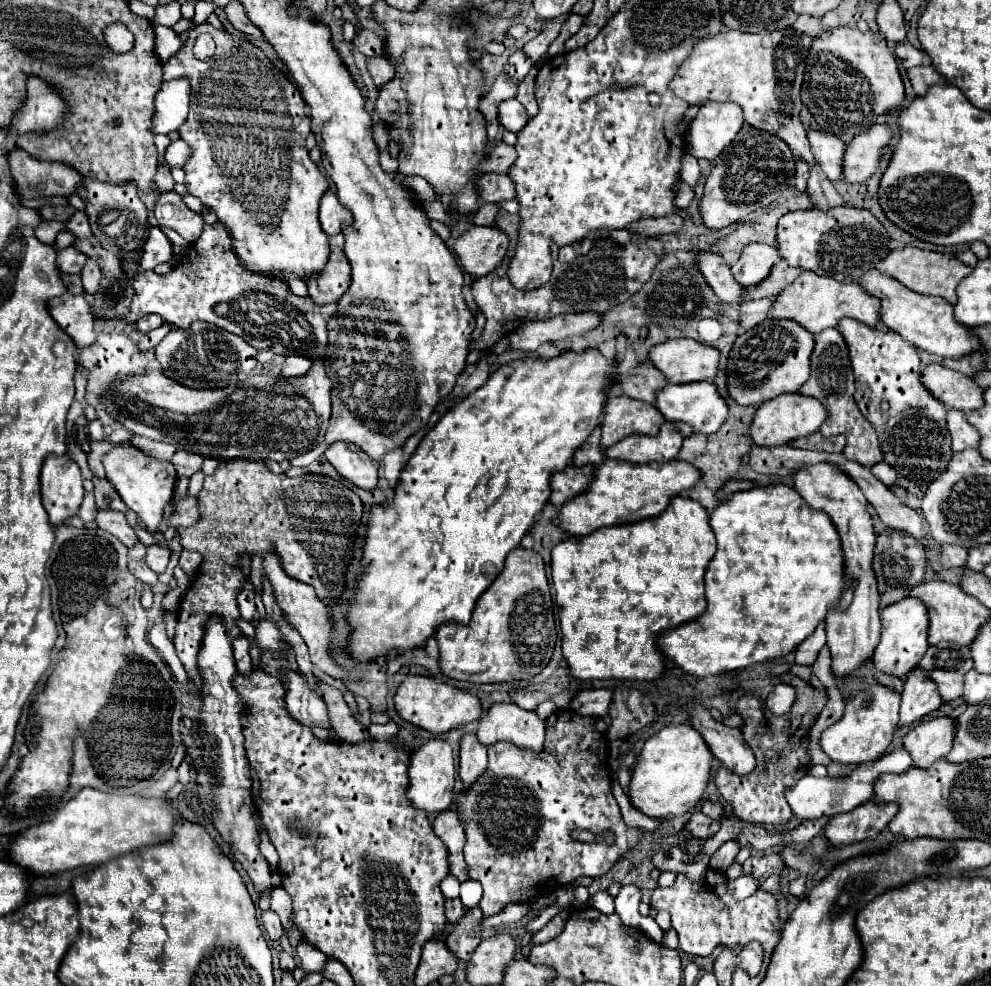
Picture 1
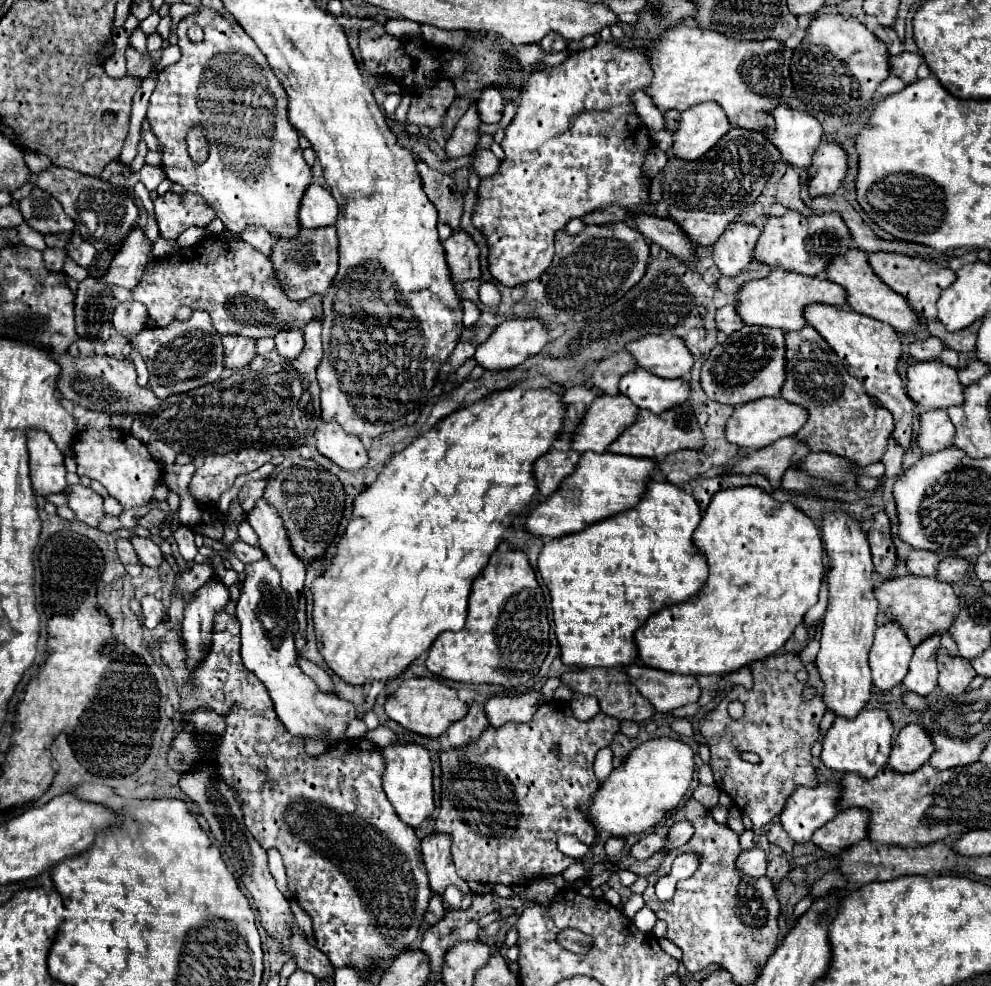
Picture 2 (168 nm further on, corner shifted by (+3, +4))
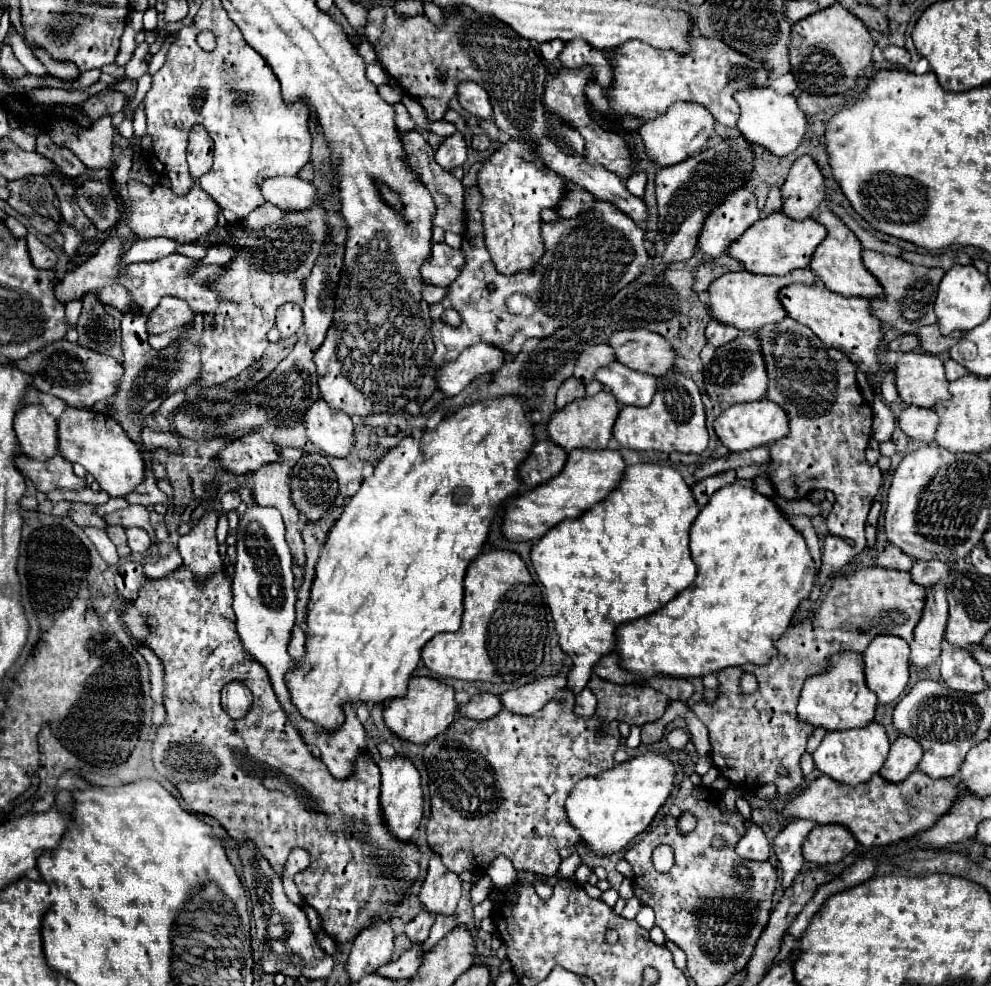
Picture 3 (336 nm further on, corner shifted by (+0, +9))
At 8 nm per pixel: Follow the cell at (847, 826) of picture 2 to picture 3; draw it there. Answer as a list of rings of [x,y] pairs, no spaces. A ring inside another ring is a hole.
[[[815,826],[803,842],[803,858],[813,864],[833,864],[855,850],[857,842],[843,826]]]

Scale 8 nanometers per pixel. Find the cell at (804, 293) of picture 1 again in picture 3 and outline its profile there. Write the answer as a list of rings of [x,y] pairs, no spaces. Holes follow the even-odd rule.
[[[809,268],[793,270],[791,274],[785,274],[785,276],[759,276],[759,274],[749,274],[745,270],[723,274],[723,276],[715,278],[707,288],[709,314],[713,320],[717,320],[725,326],[735,326],[741,332],[757,330],[757,328],[771,324],[771,322],[781,322],[787,314],[785,314],[777,296],[783,286],[793,284],[793,282],[811,284],[811,282],[815,282],[815,274]]]

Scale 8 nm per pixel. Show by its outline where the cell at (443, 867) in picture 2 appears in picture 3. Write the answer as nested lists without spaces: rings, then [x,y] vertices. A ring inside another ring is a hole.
[[[431,856],[427,876],[423,880],[419,902],[429,914],[451,916],[461,898],[461,878],[449,872],[439,856]]]

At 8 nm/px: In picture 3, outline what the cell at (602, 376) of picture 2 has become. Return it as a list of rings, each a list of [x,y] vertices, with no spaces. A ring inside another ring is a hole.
[[[595,344],[595,346],[589,346],[587,350],[583,350],[575,362],[575,372],[573,376],[579,378],[579,382],[587,384],[593,380],[595,372],[613,362],[615,360],[615,354],[613,354],[613,348],[609,344]]]

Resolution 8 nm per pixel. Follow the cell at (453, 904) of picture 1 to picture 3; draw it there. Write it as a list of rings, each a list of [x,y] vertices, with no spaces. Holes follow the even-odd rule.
[[[421,910],[415,920],[411,920],[407,926],[405,926],[405,936],[411,940],[411,942],[425,942],[427,936],[429,936],[429,930],[435,922],[435,916],[429,914],[427,910]]]

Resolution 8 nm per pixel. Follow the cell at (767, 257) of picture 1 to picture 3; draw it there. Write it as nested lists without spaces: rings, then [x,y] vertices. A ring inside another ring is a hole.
[[[739,186],[739,190],[733,190],[717,210],[711,210],[707,222],[703,222],[703,234],[699,234],[697,248],[711,258],[725,254],[727,246],[759,220],[759,214],[753,190],[749,186]]]

